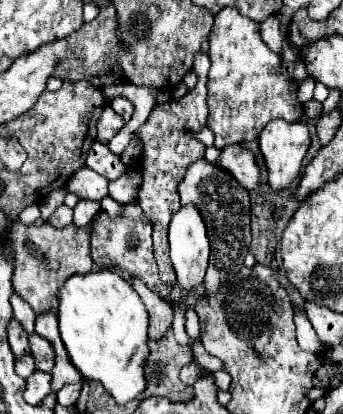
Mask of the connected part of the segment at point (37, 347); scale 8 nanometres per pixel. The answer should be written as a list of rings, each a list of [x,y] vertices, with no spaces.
[[[37,334],[29,336],[29,348],[31,348],[31,356],[35,360],[35,368],[41,372],[51,372],[53,368],[53,350],[49,346],[47,340],[43,340]]]

